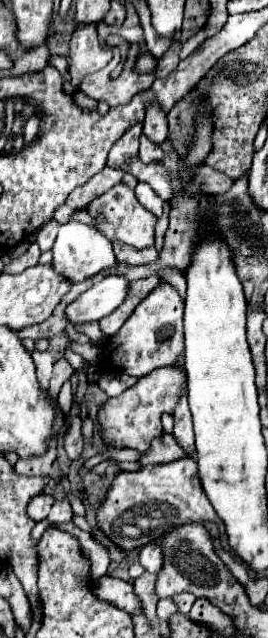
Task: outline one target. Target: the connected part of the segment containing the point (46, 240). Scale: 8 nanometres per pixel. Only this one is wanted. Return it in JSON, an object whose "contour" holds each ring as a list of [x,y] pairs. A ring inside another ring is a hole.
{"contour":[[[50,220],[50,222],[44,224],[44,228],[40,230],[40,234],[36,238],[36,244],[40,246],[40,252],[46,252],[46,250],[52,248],[52,244],[56,240],[56,234],[58,234],[58,226],[60,224],[56,220]]]}

